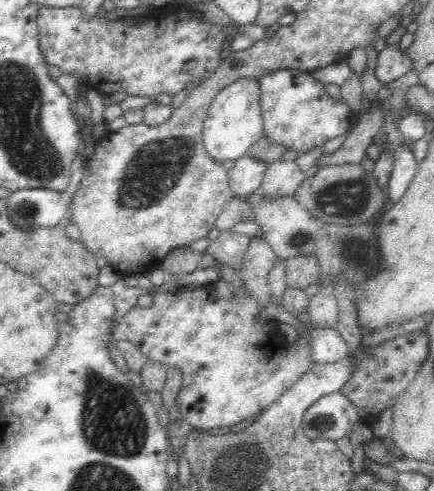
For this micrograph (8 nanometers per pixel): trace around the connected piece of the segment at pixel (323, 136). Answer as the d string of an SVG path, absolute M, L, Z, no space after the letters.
M279 68L257 79L264 134L287 150L303 154L318 146L322 148L327 140L343 134L355 122L357 113L351 111L344 100L331 98L325 91L325 84L308 71Z

